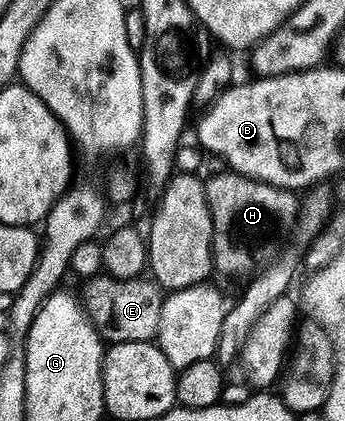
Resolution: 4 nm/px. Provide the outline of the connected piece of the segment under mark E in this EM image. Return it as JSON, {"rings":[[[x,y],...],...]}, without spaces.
{"rings":[[[102,274],[89,279],[85,286],[82,304],[105,343],[155,343],[159,339],[166,294],[155,281],[144,276],[134,279],[116,279]]]}

